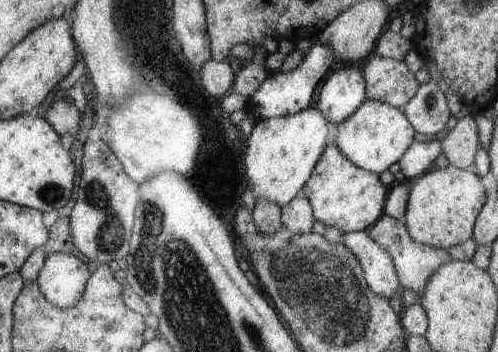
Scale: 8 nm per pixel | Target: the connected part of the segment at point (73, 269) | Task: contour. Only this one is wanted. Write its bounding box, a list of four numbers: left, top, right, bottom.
[35,253,90,309]

